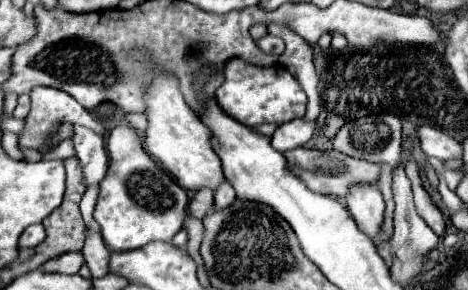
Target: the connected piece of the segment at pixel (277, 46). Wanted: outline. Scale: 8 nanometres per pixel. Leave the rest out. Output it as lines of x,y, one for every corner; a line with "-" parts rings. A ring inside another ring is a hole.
264,36
264,38
260,38
258,40
258,46
266,52
266,54
282,54
284,52
284,42
282,42
282,38
276,38
276,36

